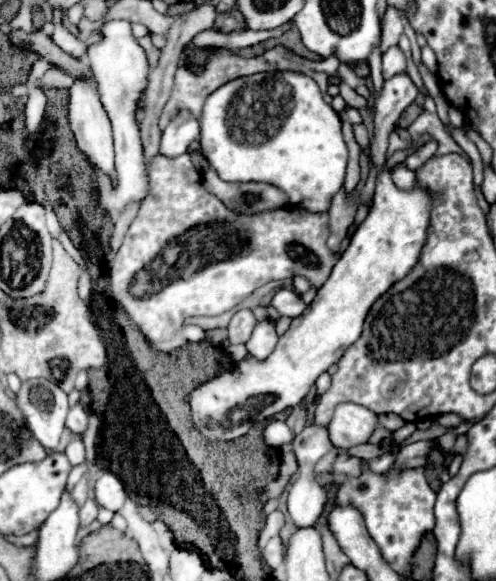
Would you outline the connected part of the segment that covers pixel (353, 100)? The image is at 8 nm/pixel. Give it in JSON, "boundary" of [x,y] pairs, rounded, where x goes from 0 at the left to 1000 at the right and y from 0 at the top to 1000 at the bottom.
{"boundary":[[[685,141],[685,165],[698,172],[698,179],[702,182],[710,182],[710,186],[738,186],[742,182],[742,172],[738,169],[730,169],[726,162],[718,162],[706,148],[698,148],[694,141]]]}

